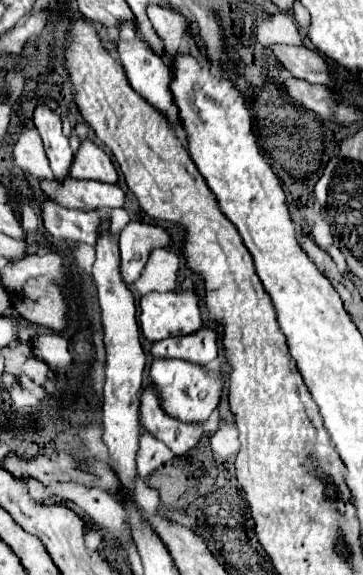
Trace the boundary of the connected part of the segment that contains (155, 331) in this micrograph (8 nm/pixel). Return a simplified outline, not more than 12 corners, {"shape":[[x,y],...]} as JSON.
{"shape":[[194,287],[146,293],[140,329],[148,343],[202,327]]}

